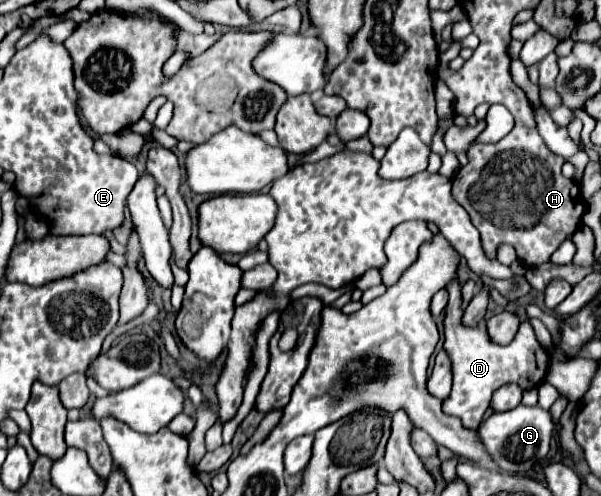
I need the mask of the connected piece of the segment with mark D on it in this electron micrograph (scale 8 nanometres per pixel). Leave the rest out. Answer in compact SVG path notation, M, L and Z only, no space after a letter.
M452 280L446 286L446 290L450 292L450 300L448 300L446 318L444 318L444 336L446 336L444 350L448 352L448 356L452 356L454 384L448 400L442 402L442 412L450 416L458 416L466 428L478 430L478 426L482 424L482 416L490 406L490 398L494 390L504 384L518 384L522 390L538 388L546 380L550 356L536 340L534 328L528 320L520 322L520 328L512 338L512 342L504 346L490 340L486 322L480 322L478 326L464 326L460 284Z

